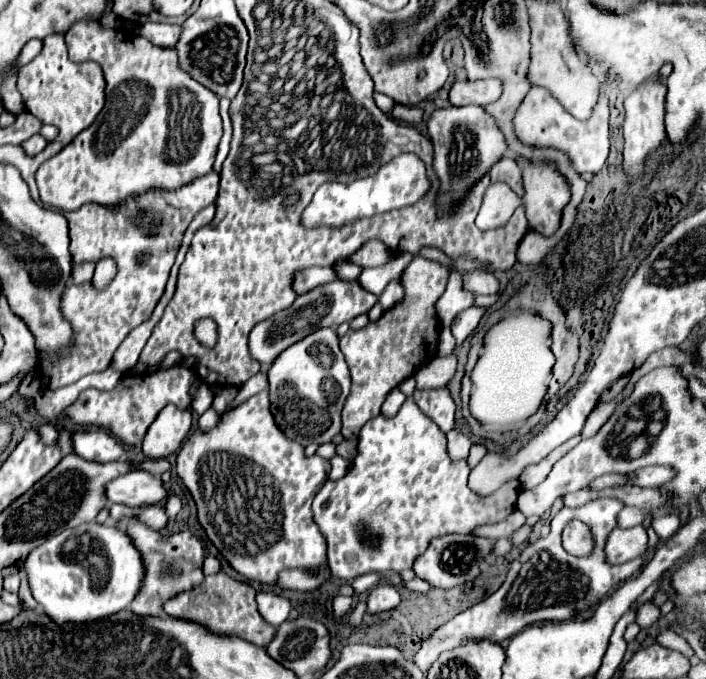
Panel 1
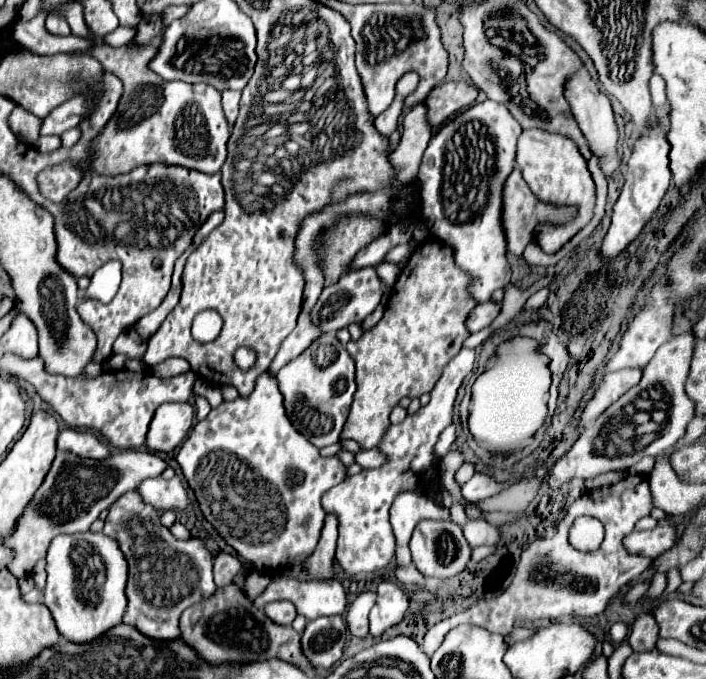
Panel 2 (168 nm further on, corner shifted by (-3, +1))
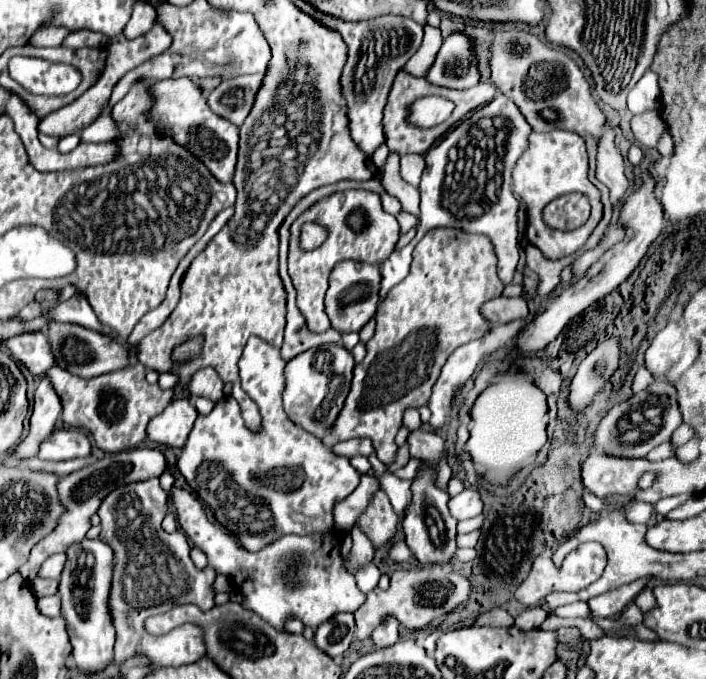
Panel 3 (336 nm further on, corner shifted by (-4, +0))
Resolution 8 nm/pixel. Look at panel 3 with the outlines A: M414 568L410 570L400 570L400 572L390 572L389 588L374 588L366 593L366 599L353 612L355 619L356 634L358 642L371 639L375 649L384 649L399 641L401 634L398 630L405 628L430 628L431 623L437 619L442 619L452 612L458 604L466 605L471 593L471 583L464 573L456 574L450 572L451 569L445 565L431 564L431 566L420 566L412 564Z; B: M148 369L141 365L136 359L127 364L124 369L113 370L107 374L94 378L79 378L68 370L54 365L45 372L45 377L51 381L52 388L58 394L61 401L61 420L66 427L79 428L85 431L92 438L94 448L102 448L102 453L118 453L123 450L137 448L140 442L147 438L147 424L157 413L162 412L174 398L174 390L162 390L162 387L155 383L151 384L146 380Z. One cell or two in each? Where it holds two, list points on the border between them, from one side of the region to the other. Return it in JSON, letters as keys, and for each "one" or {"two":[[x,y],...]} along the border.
{"A":{"two":[[402,628],[393,616],[387,616],[371,632],[370,637]]},"B":"one"}

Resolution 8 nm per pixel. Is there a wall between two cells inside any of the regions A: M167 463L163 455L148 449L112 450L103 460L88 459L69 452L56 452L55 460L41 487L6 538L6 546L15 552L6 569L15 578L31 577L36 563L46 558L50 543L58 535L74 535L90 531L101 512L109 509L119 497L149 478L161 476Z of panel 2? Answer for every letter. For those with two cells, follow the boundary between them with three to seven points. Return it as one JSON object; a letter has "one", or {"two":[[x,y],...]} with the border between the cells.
{"A":"one"}

